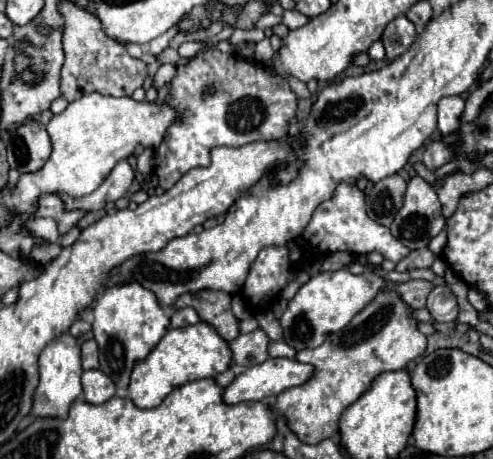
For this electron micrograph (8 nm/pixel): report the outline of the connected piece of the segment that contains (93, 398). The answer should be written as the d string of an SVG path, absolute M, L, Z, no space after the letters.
M86 370L82 374L84 400L90 404L102 404L116 394L116 384L102 370Z

